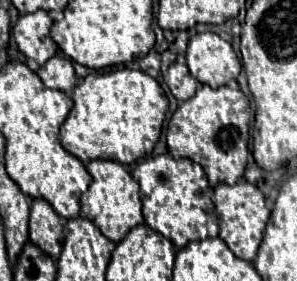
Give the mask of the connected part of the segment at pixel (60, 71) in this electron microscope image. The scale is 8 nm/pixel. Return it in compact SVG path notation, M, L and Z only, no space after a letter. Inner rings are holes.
M53 56L51 60L47 60L39 70L37 70L39 78L43 80L43 84L47 88L55 88L55 90L71 90L77 86L77 76L73 70L71 60L63 58L63 56Z

